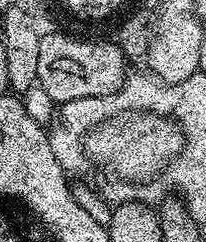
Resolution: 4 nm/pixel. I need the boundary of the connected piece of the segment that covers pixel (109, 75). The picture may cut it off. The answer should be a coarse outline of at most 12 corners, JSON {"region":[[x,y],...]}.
{"region":[[63,30],[38,42],[39,91],[57,105],[126,79],[116,42]]}

